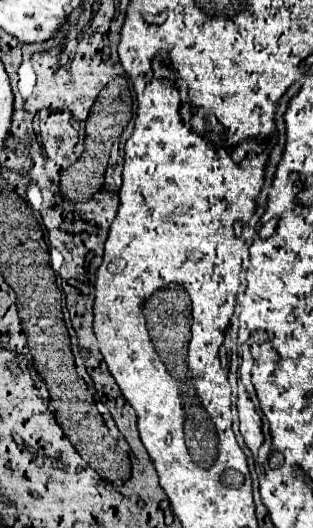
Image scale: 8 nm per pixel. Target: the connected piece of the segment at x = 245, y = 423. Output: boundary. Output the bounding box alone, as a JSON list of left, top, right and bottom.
[240,413,264,459]

